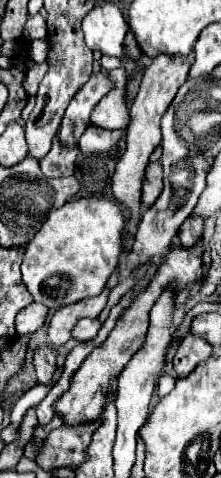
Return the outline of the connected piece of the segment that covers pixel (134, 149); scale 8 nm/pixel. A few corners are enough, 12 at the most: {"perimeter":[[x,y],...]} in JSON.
{"perimeter":[[158,55],[130,107],[112,191],[140,221],[140,187],[160,119],[188,79],[192,55]]}

